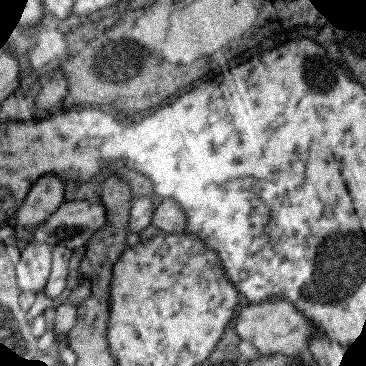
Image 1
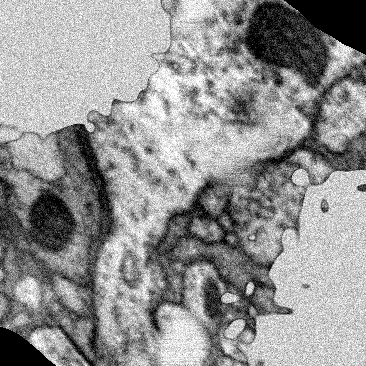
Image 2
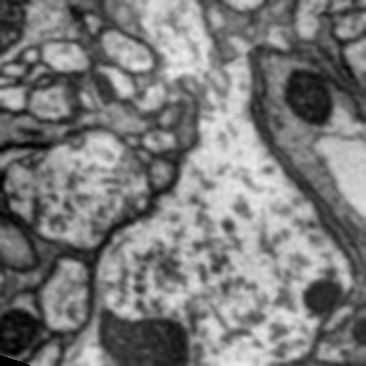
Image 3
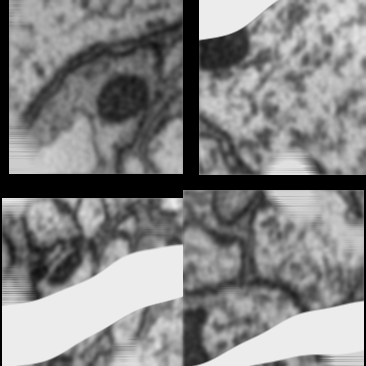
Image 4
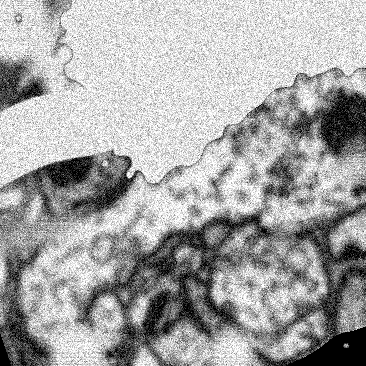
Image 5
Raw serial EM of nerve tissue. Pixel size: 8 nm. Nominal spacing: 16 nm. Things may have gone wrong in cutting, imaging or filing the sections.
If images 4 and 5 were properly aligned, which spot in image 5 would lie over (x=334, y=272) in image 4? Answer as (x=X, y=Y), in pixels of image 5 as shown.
(x=235, y=263)

